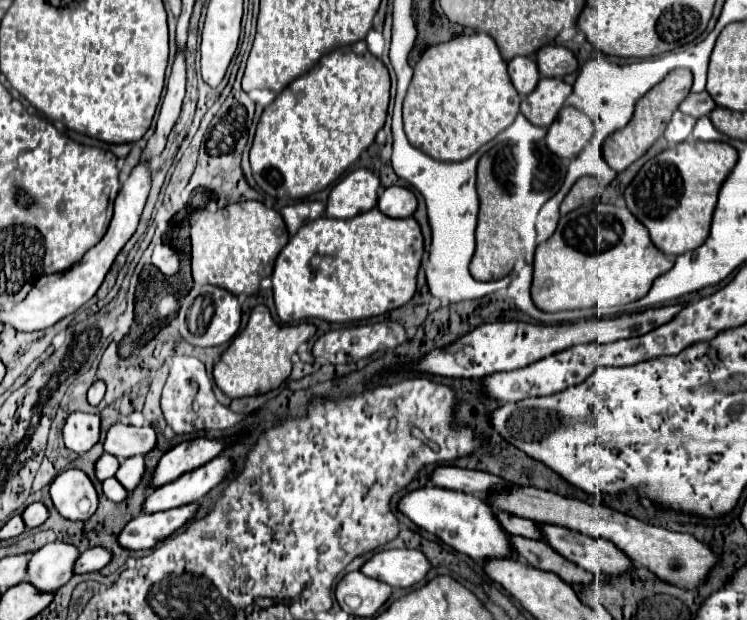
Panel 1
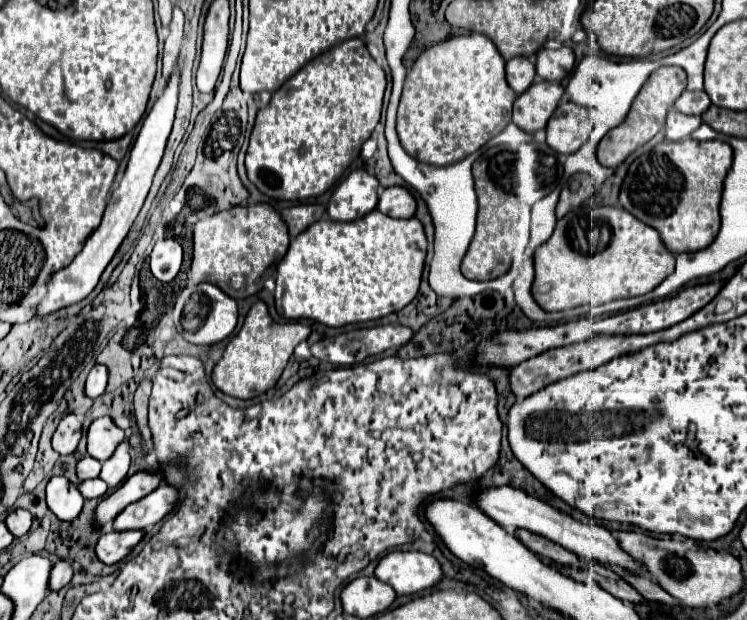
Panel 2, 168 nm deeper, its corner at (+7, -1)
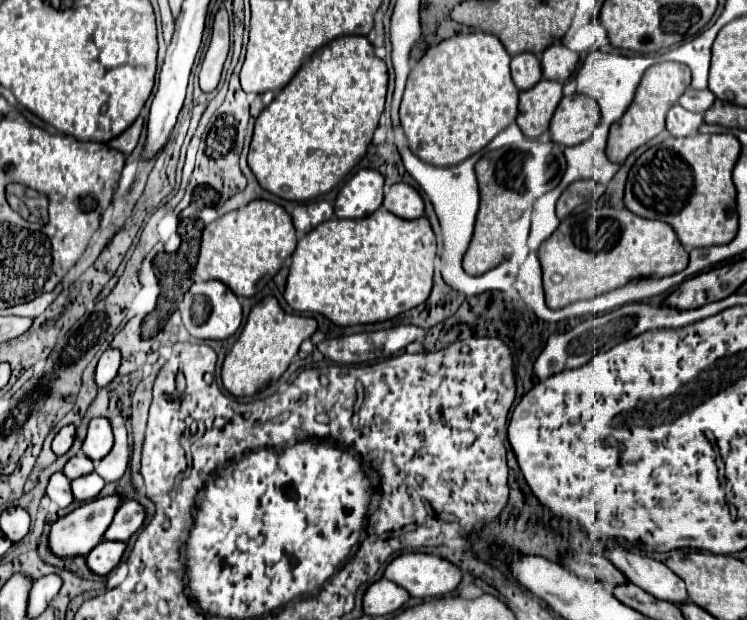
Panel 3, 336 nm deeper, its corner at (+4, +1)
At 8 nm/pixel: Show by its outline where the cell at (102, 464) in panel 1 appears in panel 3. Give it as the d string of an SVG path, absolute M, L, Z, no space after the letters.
M75 455L67 461L63 473L69 477L69 479L75 479L75 477L81 477L81 475L87 475L93 471L93 461L87 457L87 455Z

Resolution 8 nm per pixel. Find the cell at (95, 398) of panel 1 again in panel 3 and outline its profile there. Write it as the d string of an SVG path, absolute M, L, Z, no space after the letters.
M107 349L101 355L101 359L97 363L97 371L95 371L95 383L97 383L99 389L107 387L115 379L117 369L119 369L119 363L121 363L121 355L115 349Z

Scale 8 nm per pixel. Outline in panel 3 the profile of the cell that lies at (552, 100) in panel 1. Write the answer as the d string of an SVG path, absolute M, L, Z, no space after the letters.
M541 79L535 87L519 93L517 125L521 131L531 139L537 139L541 133L545 133L561 97L563 85L547 79Z

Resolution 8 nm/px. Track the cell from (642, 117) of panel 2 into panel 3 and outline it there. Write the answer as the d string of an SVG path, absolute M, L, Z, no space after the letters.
M655 63L647 69L647 75L643 75L643 83L637 87L635 99L631 103L631 107L627 109L627 115L623 115L623 119L619 119L619 123L615 123L609 131L609 139L607 139L607 157L613 163L623 163L631 151L635 151L637 147L645 145L647 141L651 141L655 135L659 135L665 129L665 115L669 111L669 107L673 107L679 99L679 95L683 95L683 91L691 85L691 71L687 65L681 63Z

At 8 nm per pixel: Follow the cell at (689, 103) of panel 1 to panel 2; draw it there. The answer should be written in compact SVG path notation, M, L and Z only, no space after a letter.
M684 91L676 99L674 107L684 115L702 115L710 107L710 97L706 91Z

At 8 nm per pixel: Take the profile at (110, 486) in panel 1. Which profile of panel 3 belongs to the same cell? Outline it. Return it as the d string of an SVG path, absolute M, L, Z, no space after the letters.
M95 471L71 481L73 495L75 495L79 501L91 501L91 499L95 499L95 497L101 493L103 487L105 487L105 481L103 481Z

